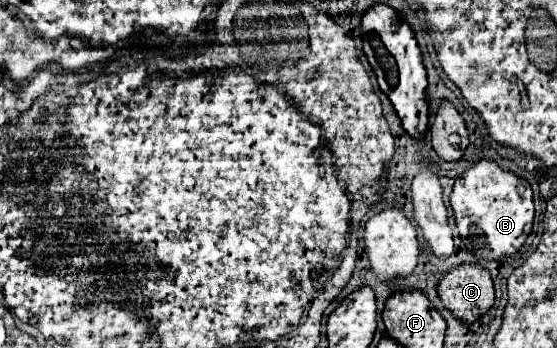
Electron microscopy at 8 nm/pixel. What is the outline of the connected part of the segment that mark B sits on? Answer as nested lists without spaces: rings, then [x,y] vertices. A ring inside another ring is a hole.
[[[481,158],[467,168],[453,186],[451,208],[463,244],[479,256],[499,258],[517,252],[533,226],[533,198],[527,180],[503,170],[495,160]],[[517,184],[525,184],[525,192],[519,194]],[[481,230],[481,232],[479,232]]]

